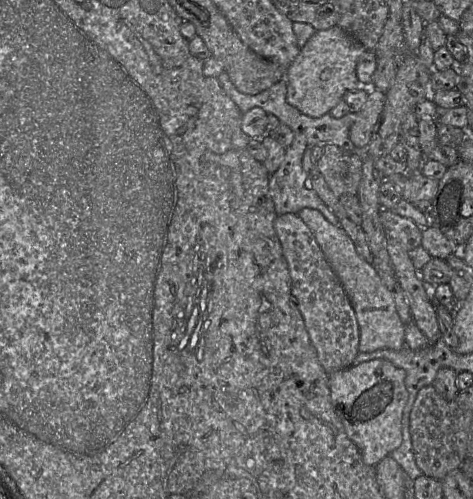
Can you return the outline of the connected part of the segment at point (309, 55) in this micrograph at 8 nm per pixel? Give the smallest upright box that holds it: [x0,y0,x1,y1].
[285,26,366,118]

